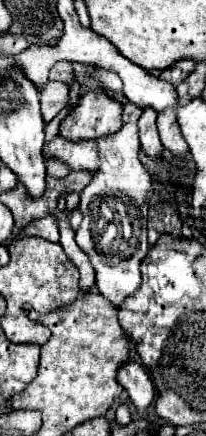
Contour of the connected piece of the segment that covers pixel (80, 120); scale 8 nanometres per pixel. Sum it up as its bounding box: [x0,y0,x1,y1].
[60,90,122,140]

